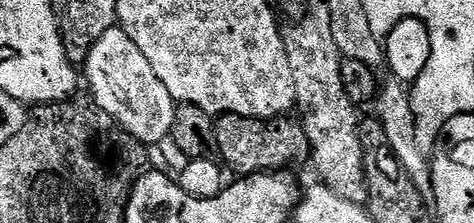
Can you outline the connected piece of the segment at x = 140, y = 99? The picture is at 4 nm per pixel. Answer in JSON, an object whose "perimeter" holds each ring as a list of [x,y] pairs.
{"perimeter":[[[120,26],[102,33],[93,47],[88,48],[87,67],[91,98],[132,138],[139,143],[153,145],[171,136],[178,104],[170,97],[166,85],[158,81],[158,73],[154,73],[154,65],[146,61],[146,53],[130,41]]]}

